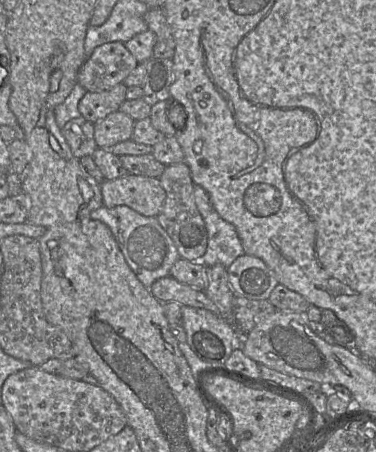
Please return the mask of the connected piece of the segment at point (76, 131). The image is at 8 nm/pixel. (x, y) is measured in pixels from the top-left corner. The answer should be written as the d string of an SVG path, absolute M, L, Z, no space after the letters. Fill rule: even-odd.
M82 116L68 121L62 128L62 134L72 154L78 159L93 155L97 149L94 139L94 124Z

